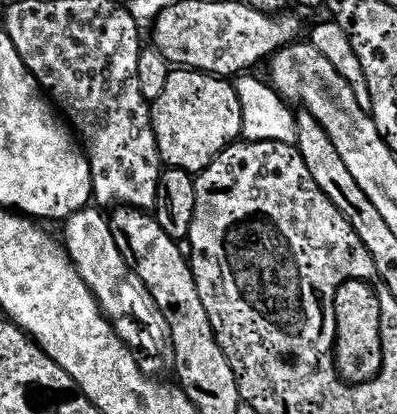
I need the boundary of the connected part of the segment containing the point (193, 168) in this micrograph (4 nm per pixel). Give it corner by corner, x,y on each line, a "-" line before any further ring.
172,69
165,92
150,103
150,108
159,158
164,167
184,170
192,176
209,168
226,146
240,141
243,133
241,100
237,100
235,87
226,77
215,77
199,70

